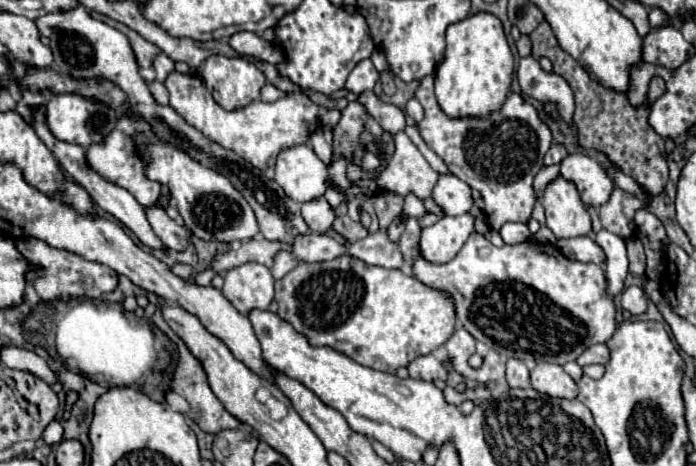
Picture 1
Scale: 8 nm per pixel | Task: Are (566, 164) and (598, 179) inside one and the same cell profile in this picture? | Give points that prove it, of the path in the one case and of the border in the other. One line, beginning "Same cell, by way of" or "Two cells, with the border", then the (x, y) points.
Same cell, by way of (580, 173)

